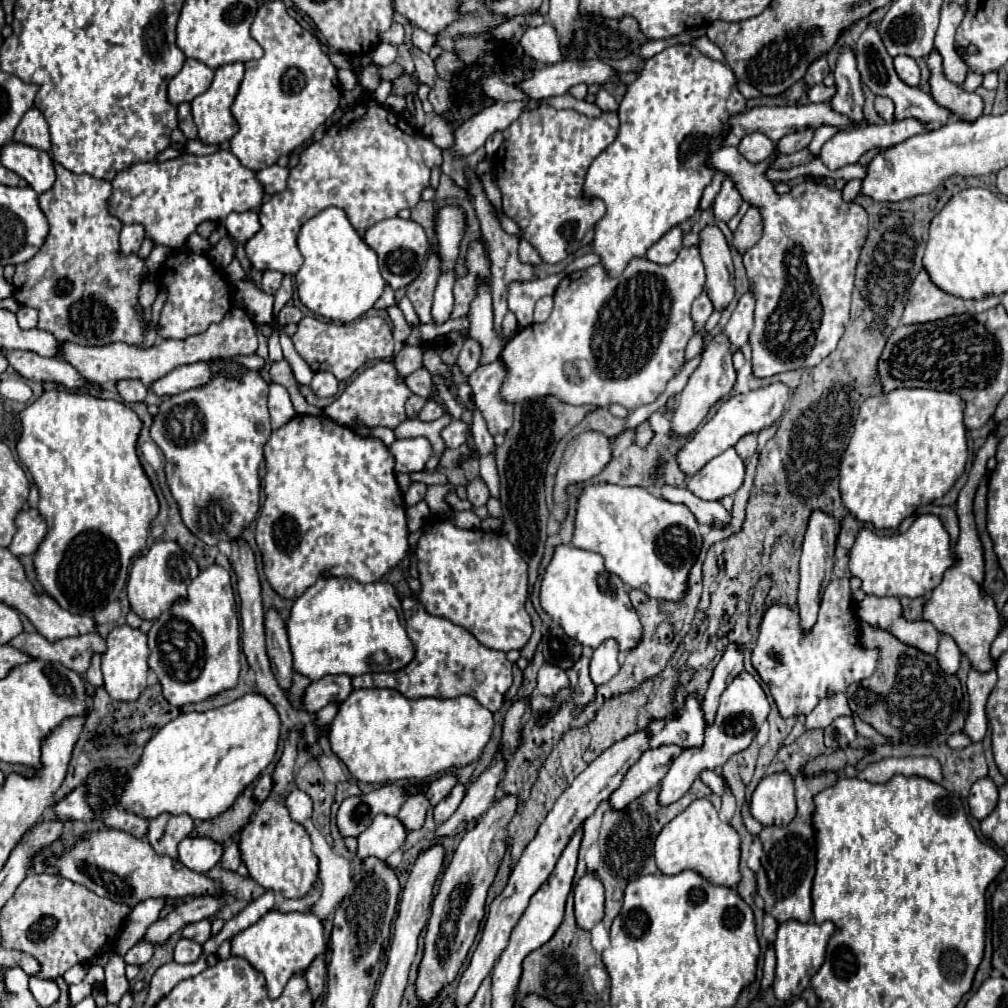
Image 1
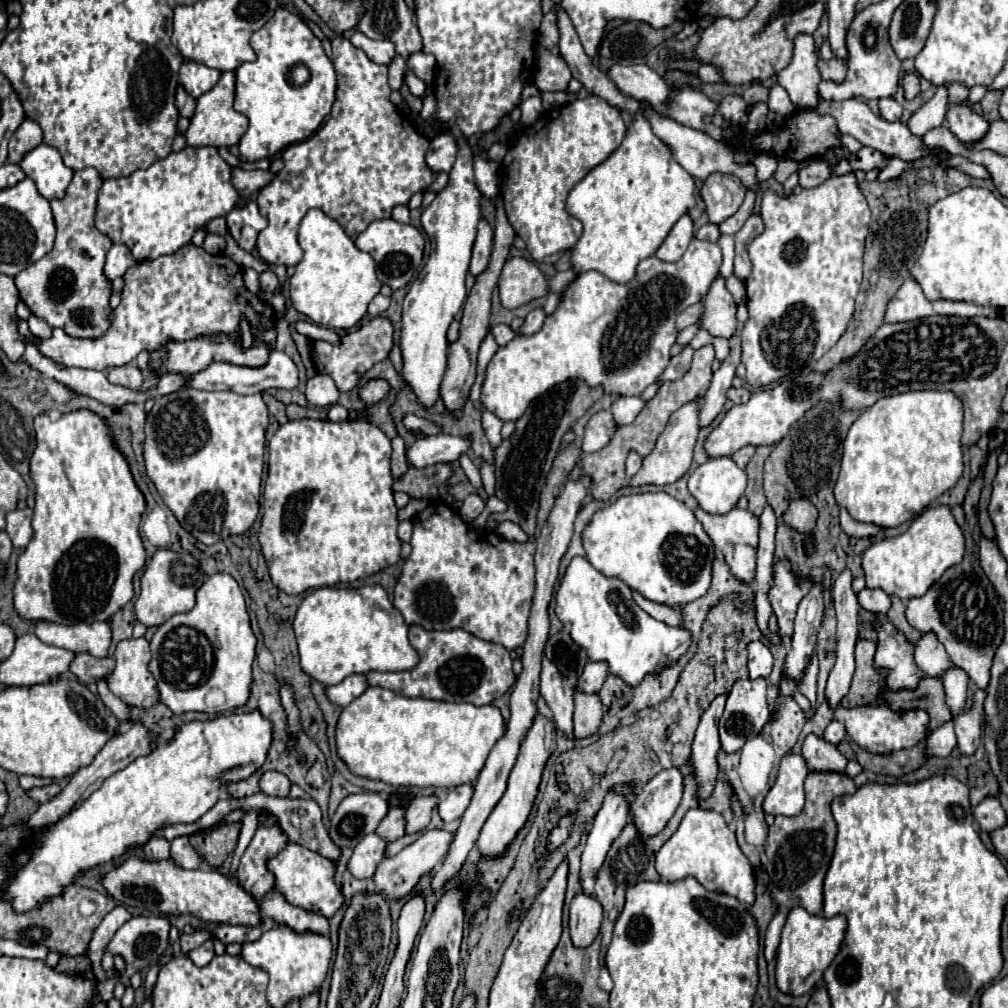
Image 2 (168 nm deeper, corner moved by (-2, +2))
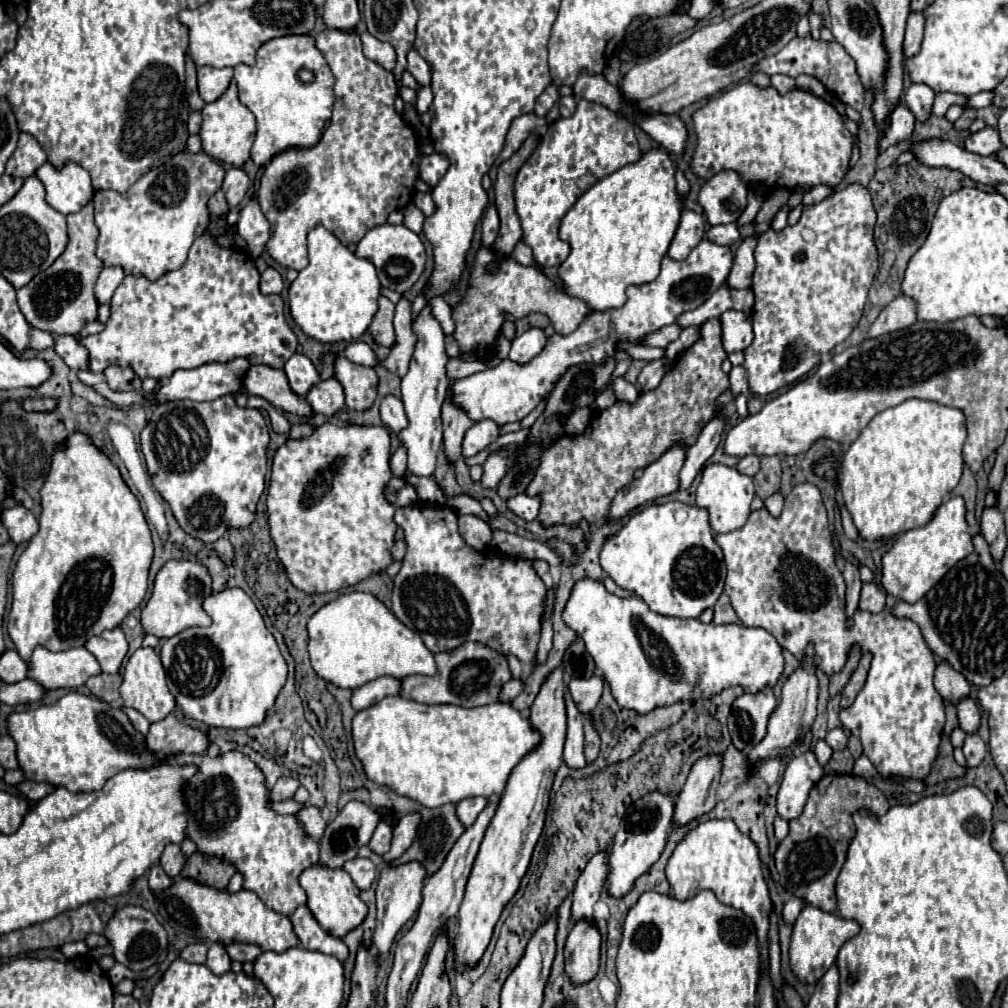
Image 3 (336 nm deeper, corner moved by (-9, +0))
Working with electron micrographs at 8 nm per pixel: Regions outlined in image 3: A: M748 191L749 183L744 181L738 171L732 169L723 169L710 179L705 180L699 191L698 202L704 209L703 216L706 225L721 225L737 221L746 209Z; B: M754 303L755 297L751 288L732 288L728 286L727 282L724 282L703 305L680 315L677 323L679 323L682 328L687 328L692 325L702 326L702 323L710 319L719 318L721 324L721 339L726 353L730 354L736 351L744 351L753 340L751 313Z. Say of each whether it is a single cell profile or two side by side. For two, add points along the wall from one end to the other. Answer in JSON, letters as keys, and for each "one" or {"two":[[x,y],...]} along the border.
{"A":"one","B":{"two":[[750,316],[739,310],[728,308],[719,318]]}}

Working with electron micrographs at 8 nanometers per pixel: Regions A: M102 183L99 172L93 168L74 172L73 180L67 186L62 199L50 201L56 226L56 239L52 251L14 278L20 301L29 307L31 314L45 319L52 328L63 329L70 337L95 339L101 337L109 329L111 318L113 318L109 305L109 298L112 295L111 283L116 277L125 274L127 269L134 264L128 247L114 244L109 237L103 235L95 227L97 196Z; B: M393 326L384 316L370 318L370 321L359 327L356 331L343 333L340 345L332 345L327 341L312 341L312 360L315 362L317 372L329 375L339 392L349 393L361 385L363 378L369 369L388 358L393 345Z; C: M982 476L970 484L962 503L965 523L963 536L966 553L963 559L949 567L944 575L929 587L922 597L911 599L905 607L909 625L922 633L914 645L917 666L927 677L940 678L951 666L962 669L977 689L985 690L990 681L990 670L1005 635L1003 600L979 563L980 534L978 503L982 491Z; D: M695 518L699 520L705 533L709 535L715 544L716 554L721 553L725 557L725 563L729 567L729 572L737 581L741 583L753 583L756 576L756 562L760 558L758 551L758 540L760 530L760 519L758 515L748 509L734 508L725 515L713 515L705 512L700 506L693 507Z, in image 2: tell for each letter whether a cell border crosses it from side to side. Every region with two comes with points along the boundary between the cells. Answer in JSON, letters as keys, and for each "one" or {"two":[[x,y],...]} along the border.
{"A":{"two":[[113,243],[106,252],[102,266],[102,272],[111,281]]},"B":"one","C":{"two":[[922,634],[931,632],[936,637],[952,665]]},"D":"one"}

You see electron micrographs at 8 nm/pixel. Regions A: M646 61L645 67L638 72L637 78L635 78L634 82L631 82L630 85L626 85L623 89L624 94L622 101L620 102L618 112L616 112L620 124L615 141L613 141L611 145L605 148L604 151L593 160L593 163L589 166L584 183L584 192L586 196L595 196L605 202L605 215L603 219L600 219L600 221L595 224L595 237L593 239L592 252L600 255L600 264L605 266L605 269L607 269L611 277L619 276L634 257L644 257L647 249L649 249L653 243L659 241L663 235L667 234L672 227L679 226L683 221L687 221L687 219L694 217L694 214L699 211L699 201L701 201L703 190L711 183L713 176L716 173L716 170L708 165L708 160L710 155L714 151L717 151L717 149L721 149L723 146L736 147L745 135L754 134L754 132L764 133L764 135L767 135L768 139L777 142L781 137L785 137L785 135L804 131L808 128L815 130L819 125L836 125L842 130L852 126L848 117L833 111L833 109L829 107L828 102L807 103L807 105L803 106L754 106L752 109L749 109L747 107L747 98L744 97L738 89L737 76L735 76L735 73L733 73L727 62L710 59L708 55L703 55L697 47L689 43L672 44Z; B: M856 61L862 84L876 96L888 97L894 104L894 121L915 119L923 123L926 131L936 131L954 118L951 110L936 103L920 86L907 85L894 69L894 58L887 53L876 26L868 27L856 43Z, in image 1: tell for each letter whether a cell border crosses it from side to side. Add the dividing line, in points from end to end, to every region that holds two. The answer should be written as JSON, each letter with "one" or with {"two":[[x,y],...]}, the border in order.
{"A":{"two":[[748,110],[734,115],[728,121],[730,128],[724,138],[724,145]]},"B":"one"}

